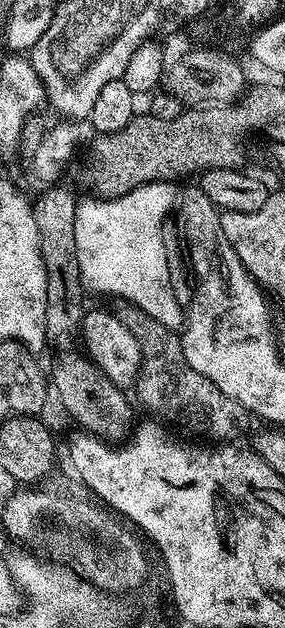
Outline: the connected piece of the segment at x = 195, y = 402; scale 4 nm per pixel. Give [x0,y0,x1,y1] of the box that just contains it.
[121,308,245,439]

